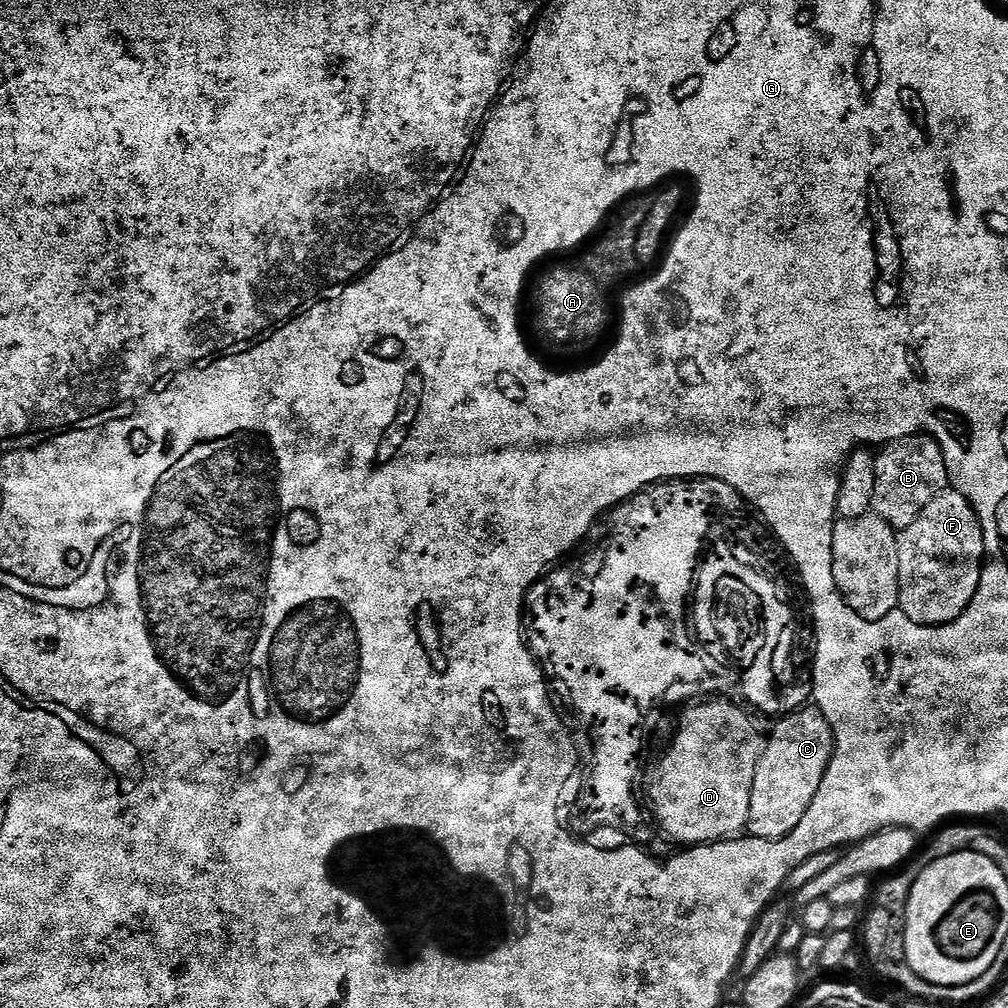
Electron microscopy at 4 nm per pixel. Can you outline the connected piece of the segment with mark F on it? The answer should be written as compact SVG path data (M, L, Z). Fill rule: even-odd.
M954 490L939 492L910 526L899 529L899 611L931 628L957 620L970 606L984 569L984 531L974 506Z

